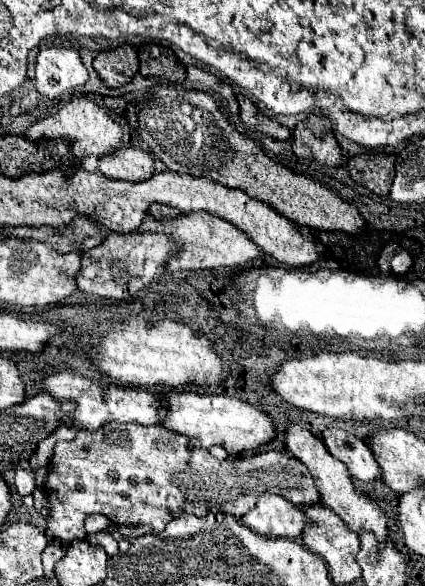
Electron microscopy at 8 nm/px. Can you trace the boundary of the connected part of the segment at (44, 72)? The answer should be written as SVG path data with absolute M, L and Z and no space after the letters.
M52 46L40 50L36 56L36 90L44 98L56 98L62 92L74 90L88 82L88 70L84 68L80 54L74 48Z

